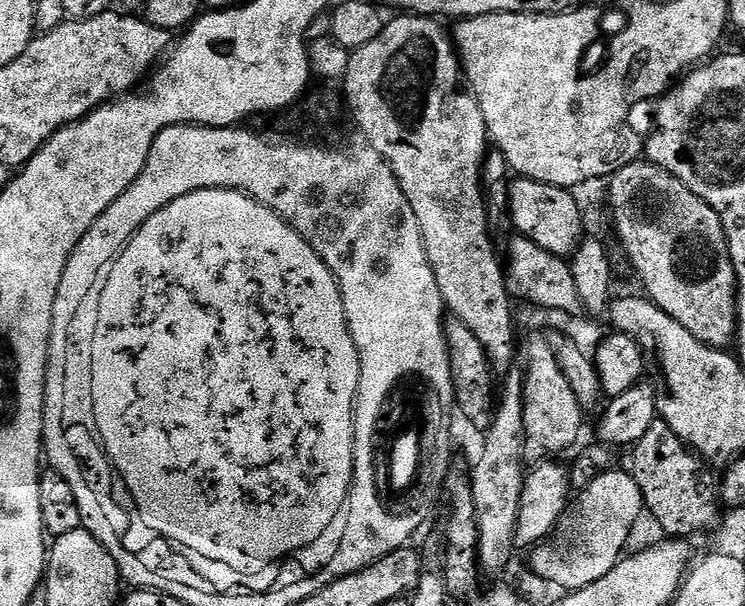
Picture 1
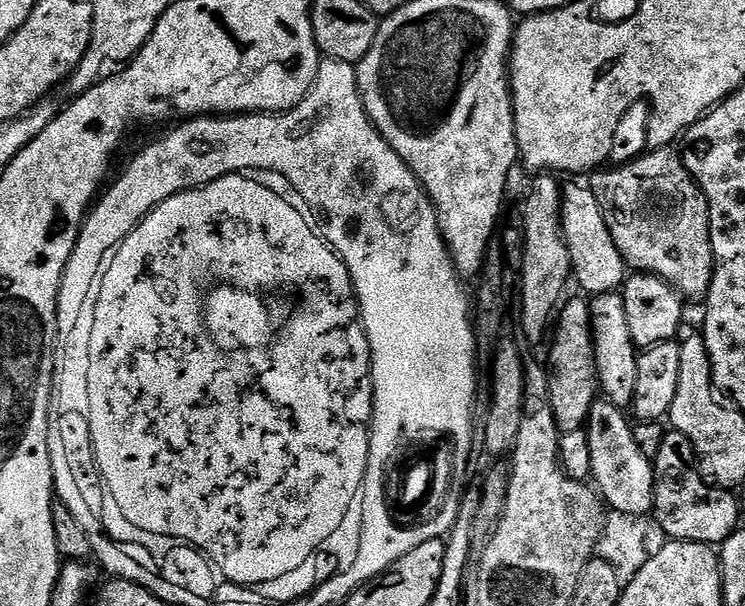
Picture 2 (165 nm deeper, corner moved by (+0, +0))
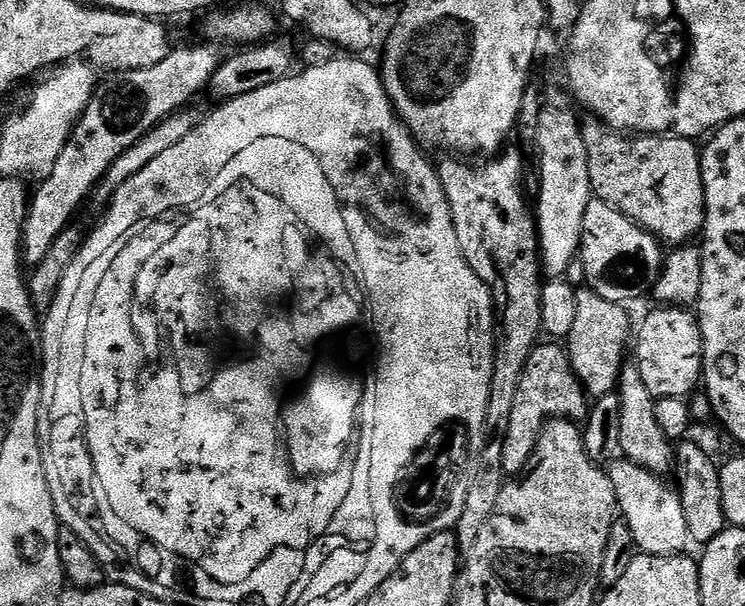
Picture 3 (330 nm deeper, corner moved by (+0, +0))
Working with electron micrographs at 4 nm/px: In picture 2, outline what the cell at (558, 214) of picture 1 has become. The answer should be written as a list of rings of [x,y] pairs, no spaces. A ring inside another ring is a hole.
[[[567,184],[562,188],[564,205],[564,237],[572,259],[572,275],[575,283],[580,283],[584,294],[601,296],[603,292],[615,292],[626,279],[626,265],[618,246],[614,246],[614,238],[606,226],[606,218],[598,206],[598,198],[591,187],[584,184]]]

